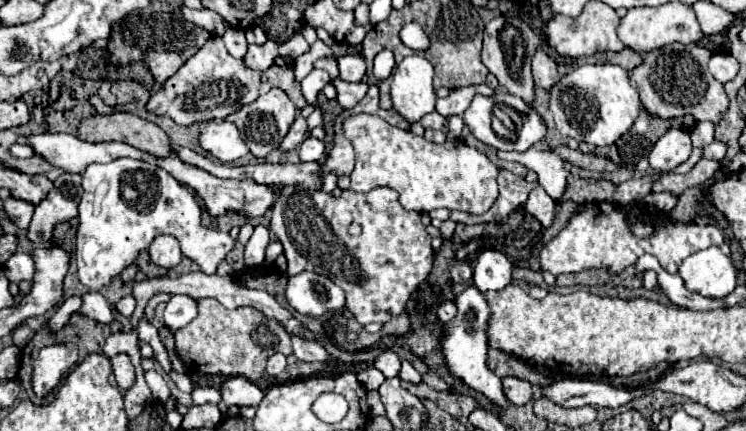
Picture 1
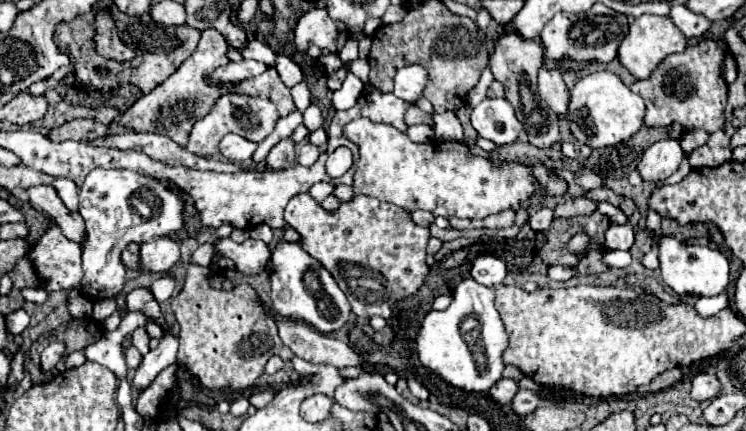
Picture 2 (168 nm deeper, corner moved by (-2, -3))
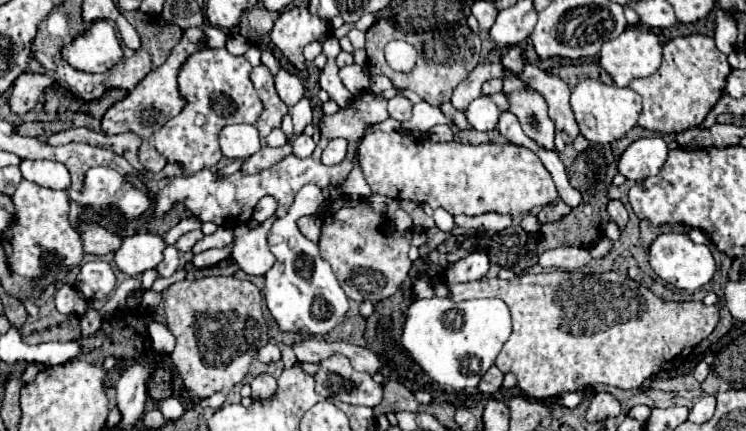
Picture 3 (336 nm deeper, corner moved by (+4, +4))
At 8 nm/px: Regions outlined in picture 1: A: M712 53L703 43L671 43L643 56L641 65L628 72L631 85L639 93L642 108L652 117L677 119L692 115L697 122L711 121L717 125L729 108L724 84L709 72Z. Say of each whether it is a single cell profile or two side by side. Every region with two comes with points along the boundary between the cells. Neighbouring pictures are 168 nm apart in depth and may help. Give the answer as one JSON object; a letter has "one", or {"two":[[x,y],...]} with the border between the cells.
{"A":"one"}

